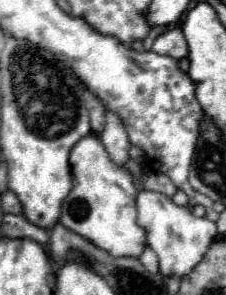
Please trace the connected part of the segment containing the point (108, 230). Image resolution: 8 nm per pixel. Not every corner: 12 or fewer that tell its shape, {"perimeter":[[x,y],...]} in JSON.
{"perimeter":[[99,137],[71,149],[59,223],[115,257],[139,257],[131,173]]}

